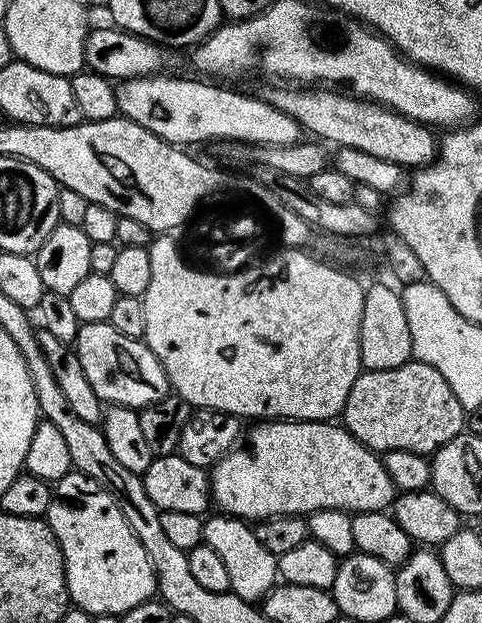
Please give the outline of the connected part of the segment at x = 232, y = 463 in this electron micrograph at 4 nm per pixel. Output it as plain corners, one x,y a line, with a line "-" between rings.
263,420
252,426
255,427
245,434
247,446
236,445
220,462
210,467
211,500
222,513
230,514
232,518
262,520
286,514
306,516
321,508
337,508
354,516
386,511
395,501
397,491
393,480
389,480
389,472
385,472
382,457
356,440
346,426
331,420

